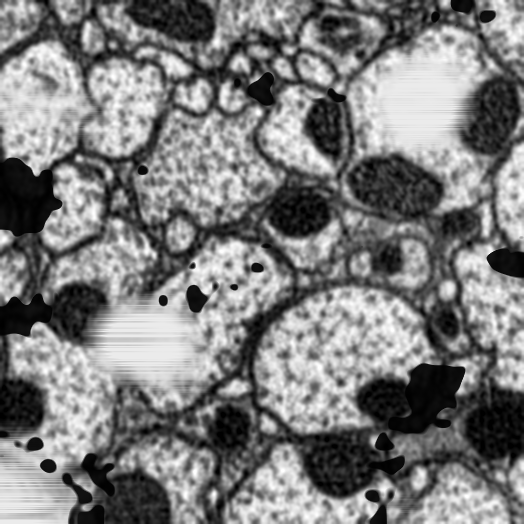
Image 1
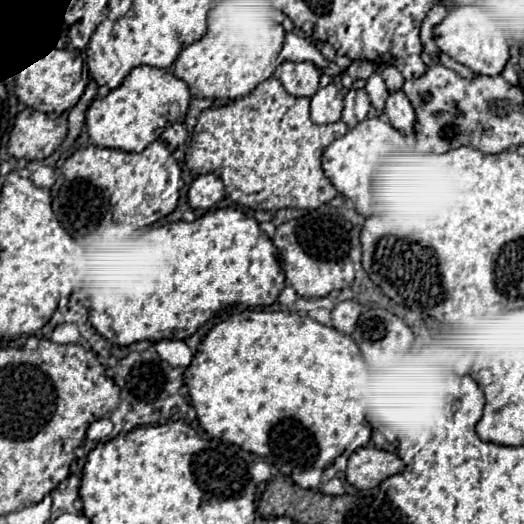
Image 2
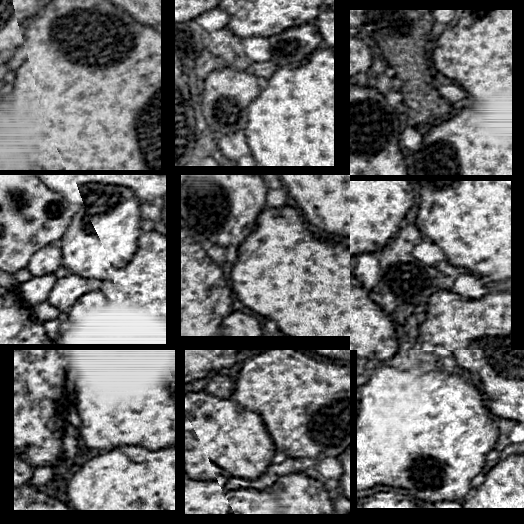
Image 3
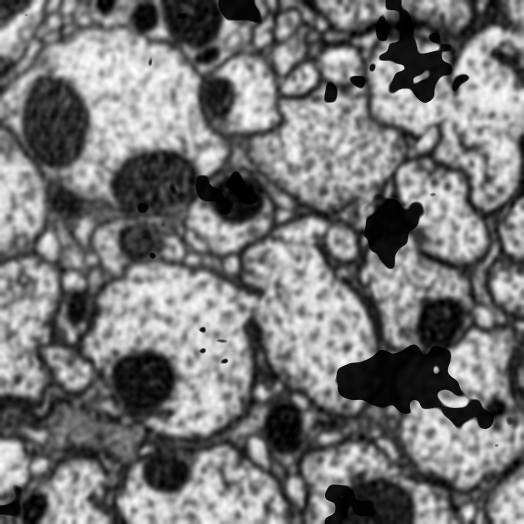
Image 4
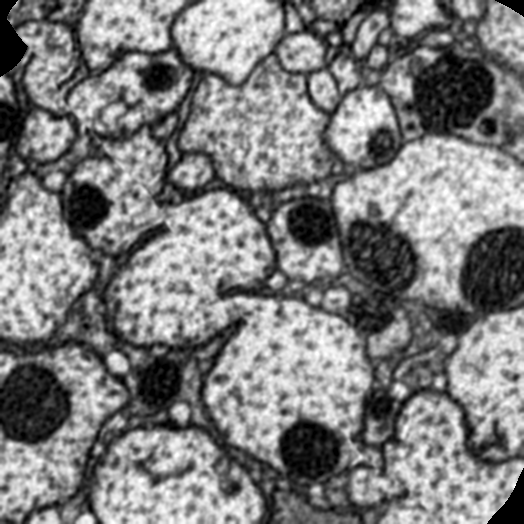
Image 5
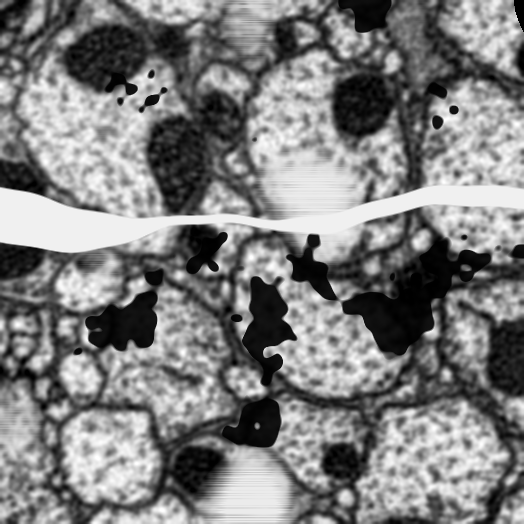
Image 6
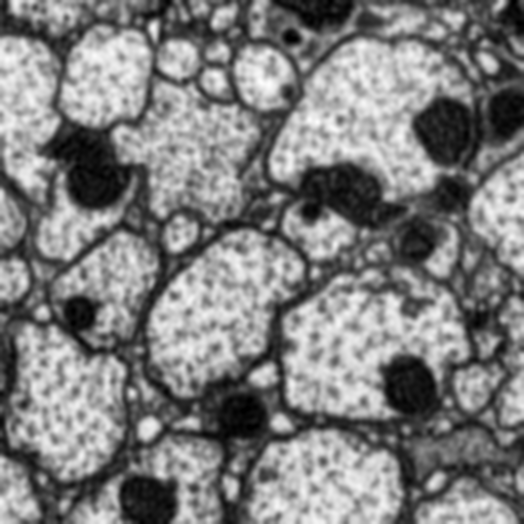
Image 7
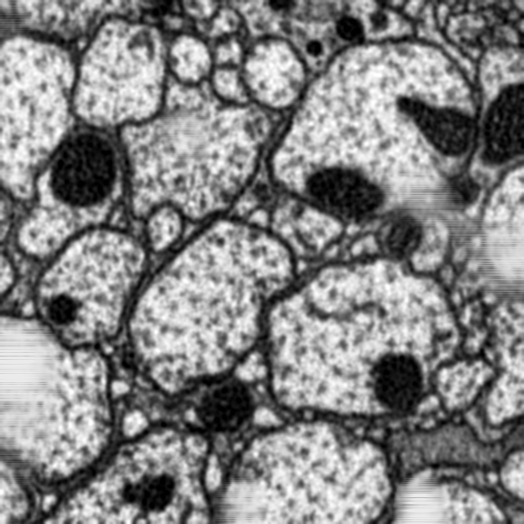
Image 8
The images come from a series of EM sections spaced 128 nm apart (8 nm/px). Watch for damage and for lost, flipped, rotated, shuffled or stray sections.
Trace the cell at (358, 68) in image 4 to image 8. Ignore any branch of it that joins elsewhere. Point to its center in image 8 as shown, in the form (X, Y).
(190, 60)

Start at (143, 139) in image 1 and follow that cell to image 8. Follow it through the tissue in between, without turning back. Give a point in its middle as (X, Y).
(122, 72)

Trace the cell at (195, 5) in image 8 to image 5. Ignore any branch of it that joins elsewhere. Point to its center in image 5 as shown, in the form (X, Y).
(379, 20)

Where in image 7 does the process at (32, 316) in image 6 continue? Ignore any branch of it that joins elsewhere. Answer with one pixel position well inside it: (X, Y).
(227, 16)

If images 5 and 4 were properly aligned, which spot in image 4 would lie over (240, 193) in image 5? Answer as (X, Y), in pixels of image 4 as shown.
(312, 211)

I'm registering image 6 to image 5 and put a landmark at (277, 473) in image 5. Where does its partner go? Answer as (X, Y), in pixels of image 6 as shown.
(404, 110)

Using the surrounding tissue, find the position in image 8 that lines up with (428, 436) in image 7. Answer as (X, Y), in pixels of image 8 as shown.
(414, 433)

